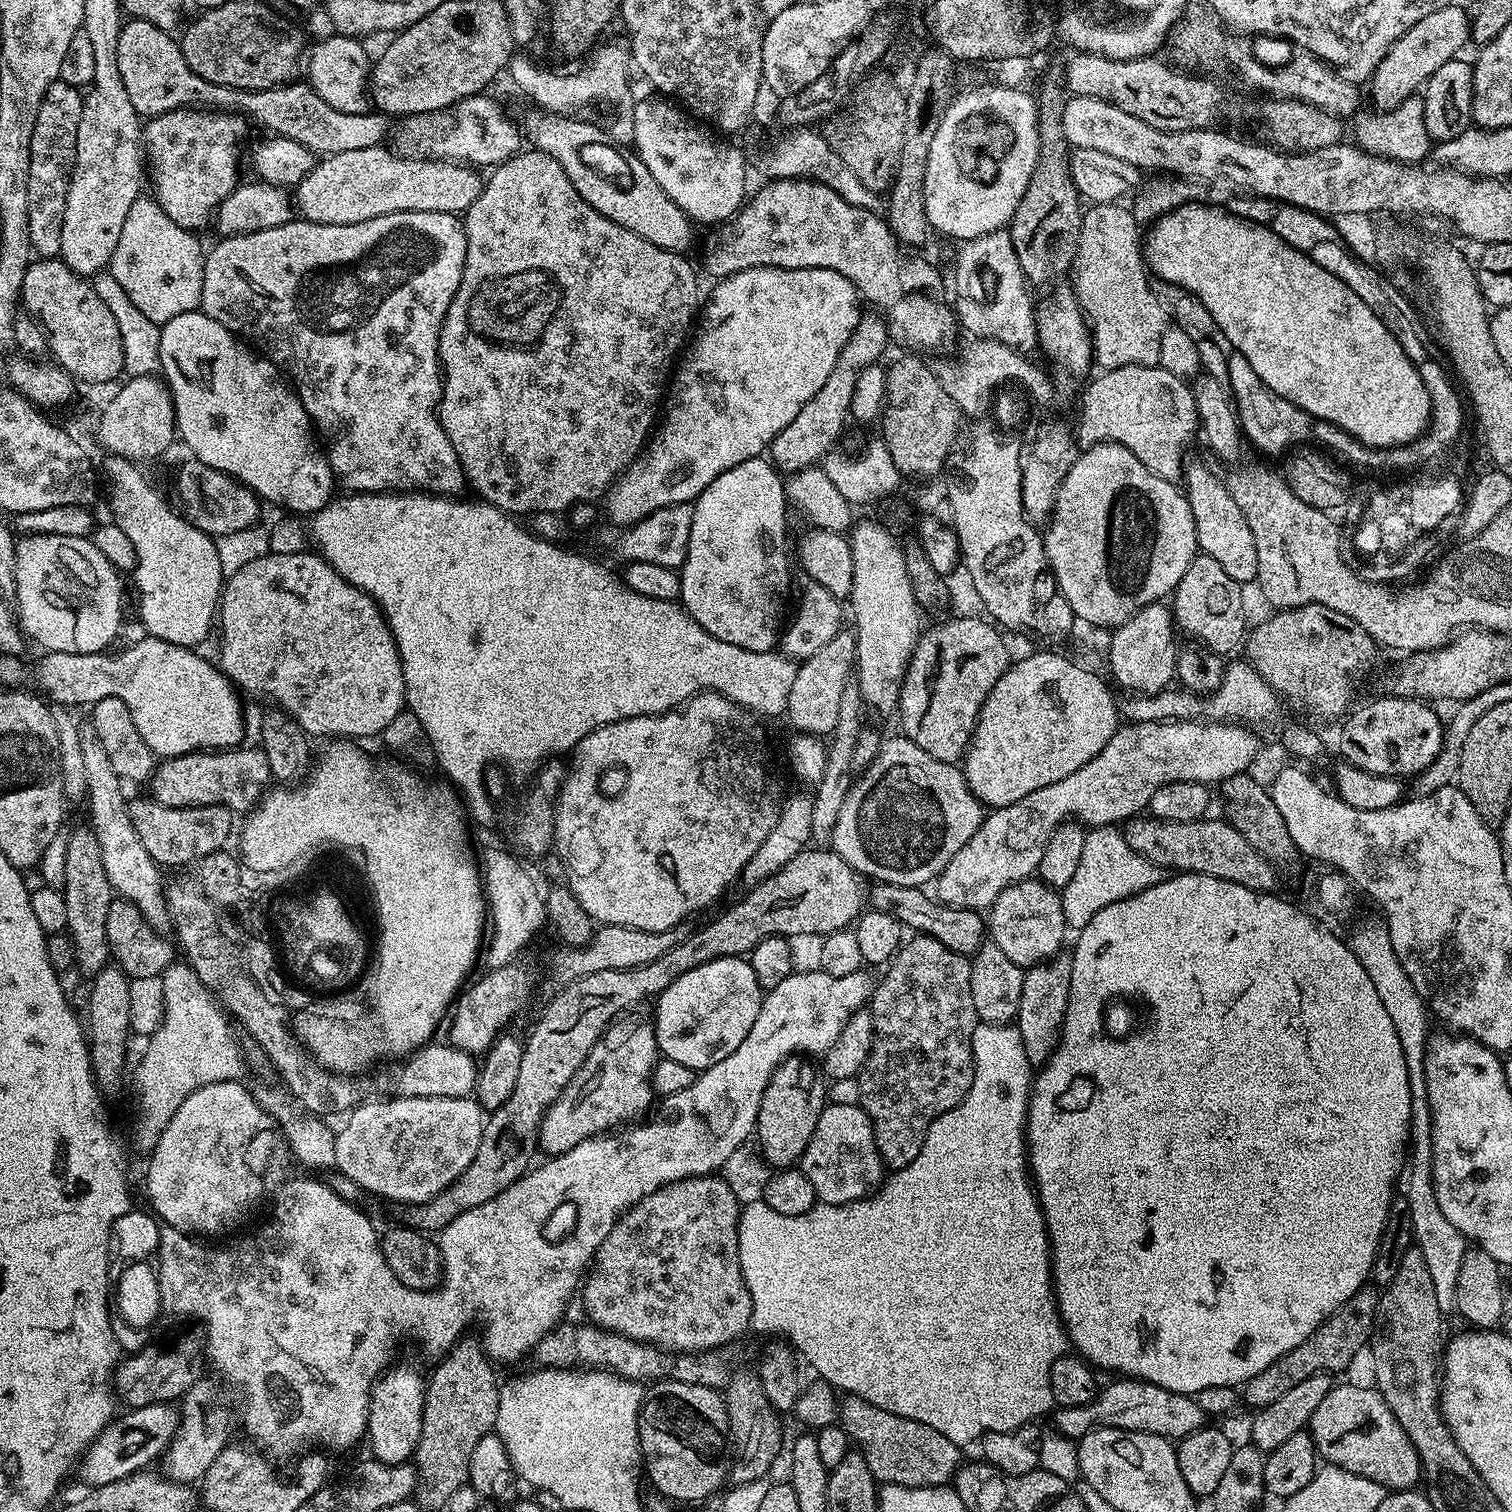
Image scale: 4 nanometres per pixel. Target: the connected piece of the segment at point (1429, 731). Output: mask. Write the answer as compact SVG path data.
M1388 694L1385 700L1370 701L1343 721L1339 759L1375 776L1412 778L1424 772L1443 748L1445 725L1432 708L1435 707L1419 699L1395 694Z

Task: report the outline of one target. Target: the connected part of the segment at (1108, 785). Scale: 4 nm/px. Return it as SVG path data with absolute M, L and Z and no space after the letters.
M1196 719L1125 723L1117 727L1110 742L1106 742L1106 746L1102 746L1102 750L1098 750L1098 754L1090 758L1086 766L1074 770L1074 774L1053 782L1051 786L1042 786L1042 790L1034 790L1034 794L1026 794L1026 798L1018 798L1018 802L1010 802L1010 806L991 809L980 823L974 838L970 838L970 842L966 842L966 846L962 846L962 850L950 858L935 881L935 899L954 908L988 910L1007 887L1029 879L1039 869L1046 842L1050 842L1050 834L1054 834L1057 826L1069 818L1076 817L1085 826L1116 826L1143 813L1149 807L1154 792L1163 784L1192 782L1216 786L1234 775L1247 773L1251 759L1262 747L1257 733L1240 722L1203 724Z

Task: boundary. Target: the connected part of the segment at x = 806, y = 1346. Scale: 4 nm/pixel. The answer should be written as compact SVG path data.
M977 1023L972 1039L972 1053L975 1058L974 1082L967 1092L966 1098L959 1106L946 1114L940 1115L931 1123L930 1130L927 1131L926 1138L923 1140L922 1150L914 1162L907 1164L906 1167L893 1171L885 1179L882 1187L871 1198L855 1200L849 1204L822 1204L817 1203L815 1208L811 1208L806 1214L797 1216L787 1216L778 1214L778 1210L770 1210L770 1206L764 1204L763 1199L756 1198L753 1204L745 1203L740 1209L740 1229L738 1230L738 1254L740 1255L740 1265L742 1266L742 1278L750 1290L750 1302L752 1303L752 1323L753 1329L757 1328L760 1332L781 1332L787 1343L802 1357L803 1363L816 1371L815 1375L819 1379L832 1385L841 1393L857 1396L882 1410L890 1410L890 1414L902 1414L902 1418L914 1418L914 1422L922 1422L922 1426L931 1426L933 1430L938 1430L938 1434L946 1434L950 1442L967 1446L975 1445L987 1432L1005 1432L1021 1428L1024 1424L1039 1421L1039 1416L1047 1417L1053 1411L1054 1401L1050 1390L1050 1370L1059 1356L1065 1355L1069 1351L1070 1341L1068 1331L1064 1329L1064 1324L1060 1320L1060 1312L1056 1308L1056 1294L1052 1287L1052 1249L1048 1243L1048 1227L1044 1221L1044 1212L1040 1208L1040 1201L1036 1198L1036 1189L1031 1181L1031 1173L1027 1158L1027 1120L1029 1098L1031 1096L1031 1086L1034 1079L1034 1068L1026 1057L1025 1044L1022 1042L1021 1031L1014 1024L986 1024Z

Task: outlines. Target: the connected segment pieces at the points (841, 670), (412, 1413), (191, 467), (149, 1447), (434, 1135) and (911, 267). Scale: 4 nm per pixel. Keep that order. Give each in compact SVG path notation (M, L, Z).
M842 630L810 658L797 667L794 687L790 690L790 702L786 720L796 727L795 731L809 736L827 737L838 726L838 710L841 709L842 692L853 679L857 667L856 634L852 630Z
M400 1364L397 1368L389 1367L384 1375L372 1385L372 1399L368 1401L367 1439L372 1439L371 1455L384 1464L406 1464L416 1455L416 1447L422 1434L422 1414L424 1413L424 1393L426 1380L416 1368Z
M188 458L176 472L176 500L183 517L213 538L246 530L260 520L262 501L251 488L195 458Z
M171 1403L151 1404L133 1408L117 1415L98 1434L98 1438L86 1449L78 1465L78 1476L92 1488L101 1488L110 1482L118 1482L135 1472L143 1472L151 1460L159 1461L179 1430L181 1413Z
M392 1096L389 1099L374 1100L370 1104L368 1104L369 1102L361 1102L351 1112L347 1113L345 1120L348 1121L341 1128L338 1128L336 1132L336 1141L334 1142L334 1158L336 1162L334 1168L335 1171L341 1172L350 1178L351 1181L356 1182L369 1195L372 1193L388 1200L402 1202L401 1204L406 1206L409 1204L423 1204L430 1198L436 1197L438 1193L441 1193L442 1190L454 1183L465 1172L466 1167L470 1166L470 1162L474 1160L474 1156L478 1152L478 1145L481 1142L482 1130L484 1129L484 1110L480 1107L478 1100L465 1096L462 1098L446 1098L445 1096Z
M772 178L767 183L765 188L757 190L756 197L752 196L740 208L724 229L729 228L718 233L705 246L704 268L710 275L723 278L751 268L829 268L850 278L861 297L883 313L893 345L901 344L904 347L901 349L919 350L921 353L936 352L955 338L958 321L953 305L944 301L944 280L939 270L930 261L923 260L920 254L905 254L887 219L880 212L854 206L833 188L812 178Z

